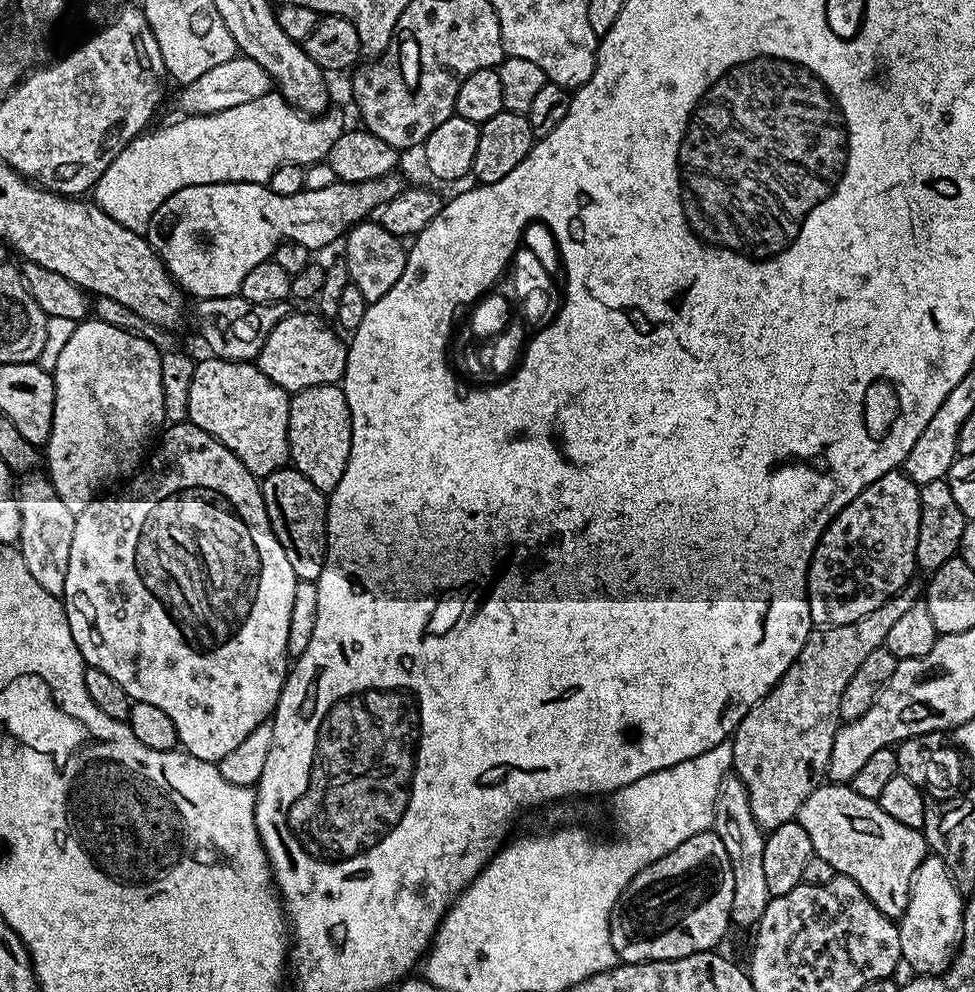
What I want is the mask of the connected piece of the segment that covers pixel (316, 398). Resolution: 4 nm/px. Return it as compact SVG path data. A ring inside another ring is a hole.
M323 384L310 386L301 392L291 393L288 402L288 455L291 467L296 468L310 482L314 482L316 489L325 494L331 494L342 482L342 474L346 474L346 466L350 458L352 445L352 419L350 406L346 402L346 394L340 384Z

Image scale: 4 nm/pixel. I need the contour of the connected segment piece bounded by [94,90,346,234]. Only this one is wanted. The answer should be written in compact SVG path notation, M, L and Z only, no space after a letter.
M267 92L262 98L254 98L254 102L242 102L242 106L234 106L231 110L222 110L209 116L184 116L165 128L153 127L123 148L106 166L106 170L98 178L94 189L94 203L98 205L114 222L126 226L126 230L144 234L148 231L150 218L178 190L195 184L262 184L283 164L303 164L305 166L319 164L330 154L330 146L338 142L340 135L346 131L346 124L340 121L335 110L323 114L305 115L295 109L279 92Z

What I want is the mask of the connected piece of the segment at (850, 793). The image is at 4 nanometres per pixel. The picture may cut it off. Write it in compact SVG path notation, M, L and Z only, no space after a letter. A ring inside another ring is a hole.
M825 782L813 790L802 802L798 821L810 834L815 855L826 858L839 875L853 880L882 914L893 918L904 915L914 874L930 852L921 829L902 826L879 802L862 798L844 782Z

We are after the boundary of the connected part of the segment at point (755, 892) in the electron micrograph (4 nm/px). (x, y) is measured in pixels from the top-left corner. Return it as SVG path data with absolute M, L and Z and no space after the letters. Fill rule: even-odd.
M725 774L718 786L718 802L714 806L712 828L718 834L718 838L722 838L722 846L726 846L726 855L730 857L730 870L734 870L734 906L730 906L732 924L735 927L751 929L760 923L770 899L766 886L765 863L763 862L766 833L758 826L758 822L754 822L754 814L750 814L750 794L746 794L746 786L735 774Z

